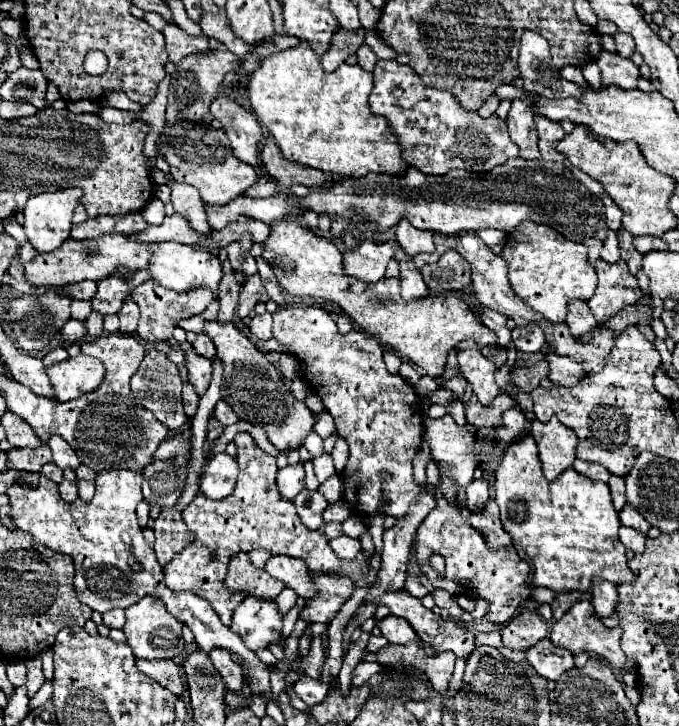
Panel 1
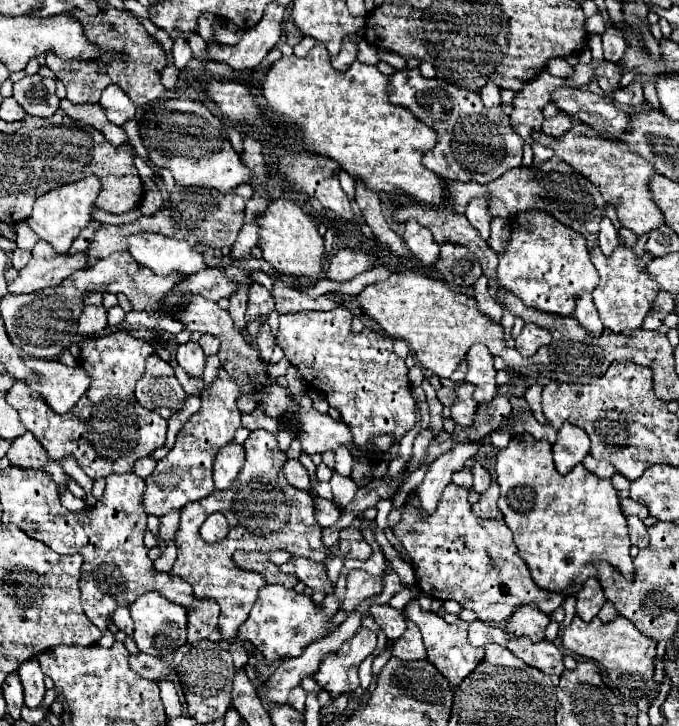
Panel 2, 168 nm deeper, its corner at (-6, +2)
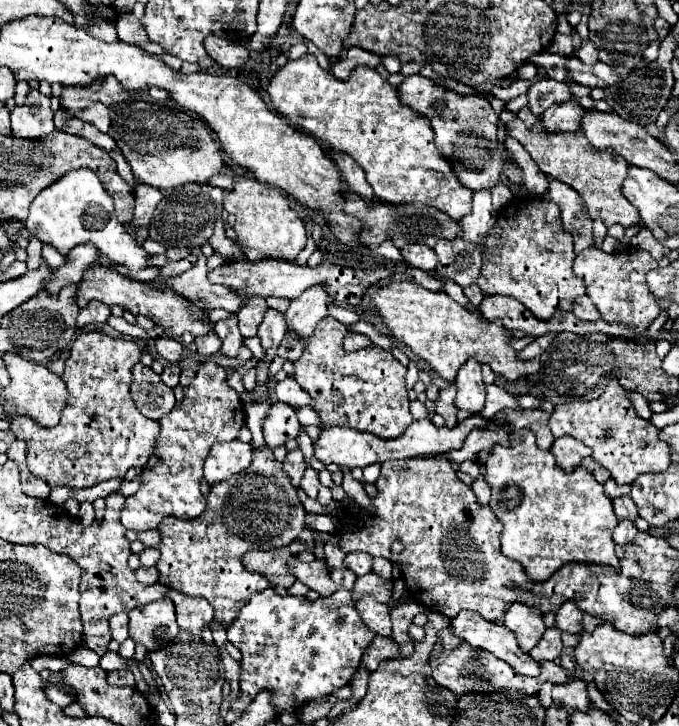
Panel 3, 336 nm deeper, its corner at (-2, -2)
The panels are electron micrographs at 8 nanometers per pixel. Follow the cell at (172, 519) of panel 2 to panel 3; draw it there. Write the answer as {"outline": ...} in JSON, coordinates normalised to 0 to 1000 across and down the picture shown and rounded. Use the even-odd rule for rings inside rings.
{"outline":[[[236,730],[209,733],[209,736],[206,736],[206,747],[212,747],[215,752],[227,752],[227,755],[233,755],[233,752],[239,749],[239,738],[236,738]]]}

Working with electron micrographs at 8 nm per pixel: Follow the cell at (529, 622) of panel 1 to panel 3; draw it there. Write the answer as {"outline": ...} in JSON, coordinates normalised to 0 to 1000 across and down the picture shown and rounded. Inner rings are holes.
{"outline":[[[754,832],[742,848],[742,862],[760,873],[769,898],[781,898],[798,879],[804,862],[798,846],[775,832]]]}

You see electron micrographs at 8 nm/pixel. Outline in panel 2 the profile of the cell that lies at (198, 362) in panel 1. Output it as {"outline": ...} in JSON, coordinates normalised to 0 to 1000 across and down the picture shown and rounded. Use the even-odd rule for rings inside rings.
{"outline":[[[280,468],[280,471],[274,471],[274,474],[262,474],[262,479],[259,479],[259,499],[262,499],[274,512],[280,512],[280,518],[297,518],[303,490],[300,490],[295,474]]]}

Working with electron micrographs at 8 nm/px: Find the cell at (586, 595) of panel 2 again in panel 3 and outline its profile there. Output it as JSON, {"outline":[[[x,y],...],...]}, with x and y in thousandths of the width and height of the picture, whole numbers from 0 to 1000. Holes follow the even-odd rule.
{"outline":[[[837,826],[834,832],[828,832],[828,837],[819,843],[819,865],[828,871],[845,871],[854,873],[860,868],[857,862],[857,848],[860,843],[851,837],[851,832],[845,832],[845,826]]]}

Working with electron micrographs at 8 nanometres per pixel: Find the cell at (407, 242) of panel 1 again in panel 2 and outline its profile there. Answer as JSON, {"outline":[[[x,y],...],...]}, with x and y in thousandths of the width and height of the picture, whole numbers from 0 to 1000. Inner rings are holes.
{"outline":[[[604,303],[595,309],[595,325],[592,325],[598,342],[604,350],[619,358],[622,364],[639,364],[648,350],[648,339],[636,331],[633,317],[627,317],[622,309]]]}

